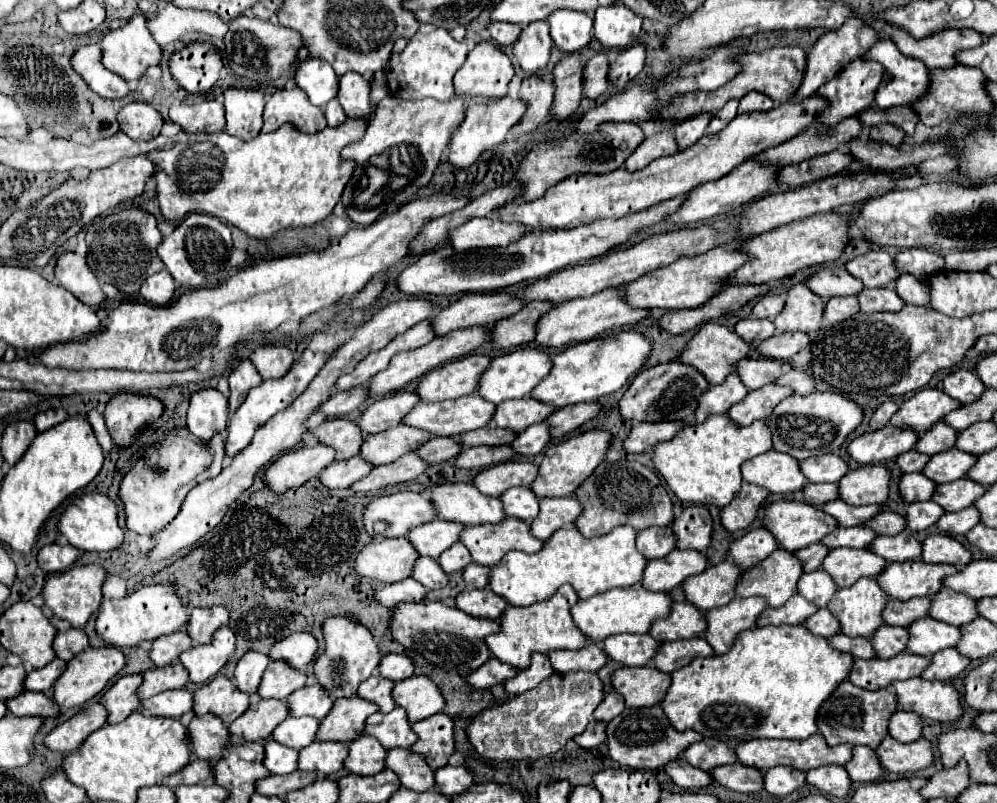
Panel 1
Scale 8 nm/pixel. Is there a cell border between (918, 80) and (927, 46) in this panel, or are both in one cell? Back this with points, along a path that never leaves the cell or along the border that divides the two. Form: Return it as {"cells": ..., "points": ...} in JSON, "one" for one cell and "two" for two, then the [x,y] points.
{"cells":"two","points":[[880,35],[888,36],[906,57],[919,59],[922,63],[926,64],[929,70]]}

